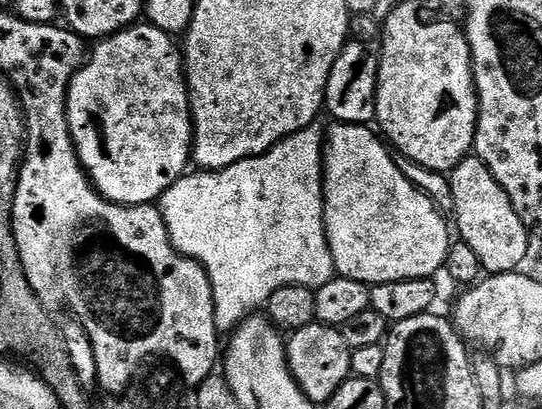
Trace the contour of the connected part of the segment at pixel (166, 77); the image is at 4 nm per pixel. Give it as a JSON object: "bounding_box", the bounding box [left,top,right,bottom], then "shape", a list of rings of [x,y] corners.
{"bounding_box":[68,22,192,204],"shape":[[[137,22],[130,28],[115,32],[113,36],[107,36],[105,40],[99,41],[93,48],[96,49],[93,52],[91,49],[90,55],[85,59],[84,67],[76,70],[68,87],[68,129],[72,135],[72,144],[76,148],[80,165],[84,167],[93,186],[111,204],[156,204],[164,195],[164,191],[174,186],[174,182],[178,182],[181,176],[189,171],[192,160],[192,106],[188,103],[188,86],[184,78],[181,49],[177,41],[167,32],[158,30],[147,22]]]}

